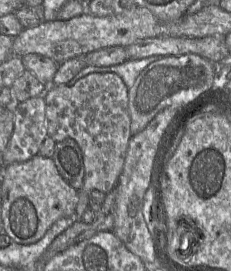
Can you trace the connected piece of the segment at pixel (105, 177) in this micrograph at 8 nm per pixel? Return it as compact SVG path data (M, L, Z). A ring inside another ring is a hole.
M94 72L80 79L74 84L50 85L44 93L46 109L47 135L56 143L66 138L76 141L83 156L85 168L83 186L78 190L78 203L75 209L75 221L80 220L85 210L89 207L89 194L92 190L99 190L105 194L113 190L122 172L124 160L131 138L130 115L128 108L128 87L123 80L112 72Z

